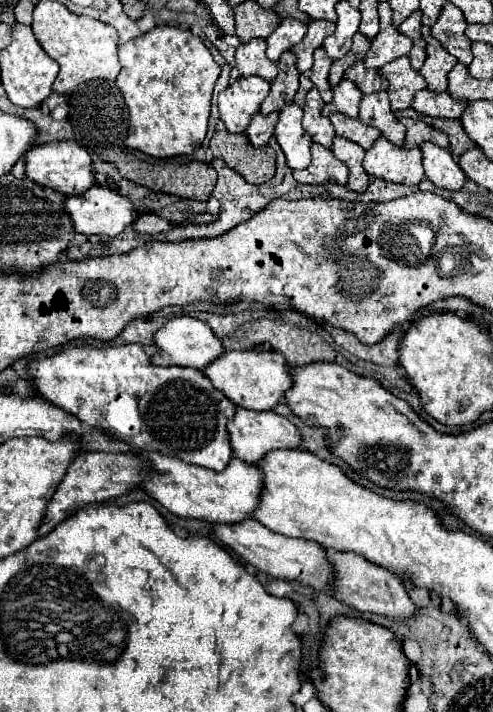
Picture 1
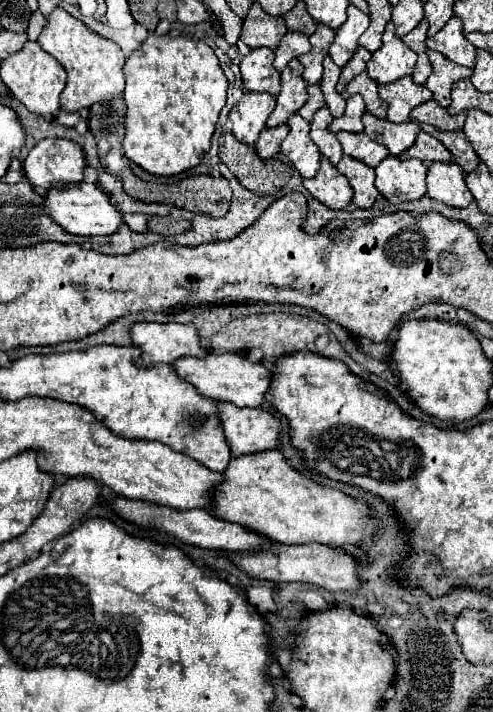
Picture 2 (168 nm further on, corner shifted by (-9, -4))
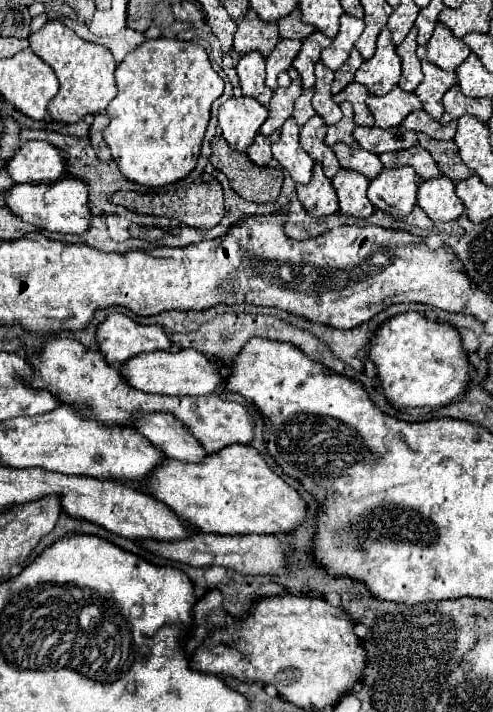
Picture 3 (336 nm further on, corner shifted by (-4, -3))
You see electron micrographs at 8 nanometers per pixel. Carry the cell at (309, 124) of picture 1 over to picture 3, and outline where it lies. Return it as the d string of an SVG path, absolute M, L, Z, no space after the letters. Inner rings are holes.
M312 116L300 130L300 146L312 156L312 160L320 162L322 168L324 168L324 174L328 178L332 178L340 164L338 164L338 158L336 154L332 152L332 148L324 142L324 136L326 136L326 122L322 120L322 116Z

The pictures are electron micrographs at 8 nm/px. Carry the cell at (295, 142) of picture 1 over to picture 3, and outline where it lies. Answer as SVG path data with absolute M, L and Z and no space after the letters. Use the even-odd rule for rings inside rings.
M288 118L280 130L280 138L272 144L272 154L280 162L280 166L288 170L288 174L296 184L306 184L312 178L314 160L300 146L298 134L300 126L296 124L294 118Z

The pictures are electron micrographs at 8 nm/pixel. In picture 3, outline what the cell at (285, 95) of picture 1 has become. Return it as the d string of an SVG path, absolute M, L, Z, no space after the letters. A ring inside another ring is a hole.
M290 68L288 70L290 78L292 78L292 84L288 88L278 88L268 104L268 110L270 110L270 116L266 118L266 122L262 124L260 128L260 134L272 134L274 130L282 128L284 120L292 116L292 108L294 108L294 102L296 98L302 94L302 82L300 82L300 74L296 68Z

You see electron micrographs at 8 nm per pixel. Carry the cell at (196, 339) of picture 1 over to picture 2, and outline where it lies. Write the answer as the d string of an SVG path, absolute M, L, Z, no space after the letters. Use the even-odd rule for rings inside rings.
M135 323L129 329L131 345L141 349L141 363L171 363L179 357L205 357L209 353L207 347L201 347L197 329L193 325L181 323Z

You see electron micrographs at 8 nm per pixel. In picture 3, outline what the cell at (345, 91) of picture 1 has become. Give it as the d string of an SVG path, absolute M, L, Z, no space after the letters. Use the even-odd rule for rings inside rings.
M342 102L340 104L342 112L344 112L344 118L338 122L338 124L332 124L328 126L328 134L326 134L326 144L332 146L336 142L344 142L348 146L354 146L356 140L352 136L352 130L354 130L354 110L352 110L352 104L350 102Z

